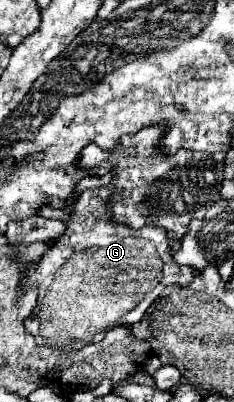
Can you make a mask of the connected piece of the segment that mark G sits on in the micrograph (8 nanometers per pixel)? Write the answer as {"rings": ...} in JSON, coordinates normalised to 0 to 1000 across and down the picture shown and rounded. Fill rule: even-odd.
{"rings":[[[479,460],[419,465],[419,470],[368,470],[342,495],[325,495],[308,530],[291,530],[291,550],[274,555],[274,580],[214,600],[222,614],[205,614],[179,634],[179,644],[145,664],[120,664],[94,694],[94,714],[137,719],[154,714],[171,724],[171,759],[137,774],[120,794],[103,794],[103,813],[128,833],[154,838],[162,858],[214,863],[214,868],[325,868],[333,853],[385,858],[427,853],[444,833],[509,808],[564,808],[615,786],[624,764],[692,729],[692,719],[726,704],[795,709],[838,684],[829,669],[778,664],[744,654],[726,619],[709,614],[709,570],[692,565],[607,565],[607,570],[556,570],[538,560],[487,560],[470,550],[479,525],[453,510],[462,490],[479,480]]]}

